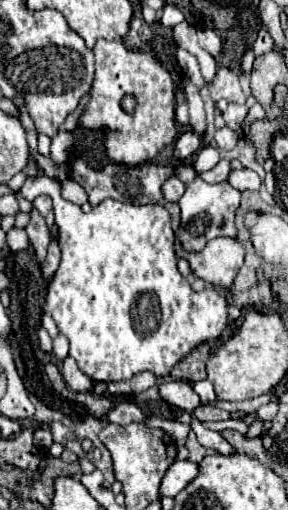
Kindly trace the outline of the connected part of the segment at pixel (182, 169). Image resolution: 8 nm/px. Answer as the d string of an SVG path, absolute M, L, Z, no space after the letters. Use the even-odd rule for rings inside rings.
M181 162L175 168L175 176L179 180L185 182L187 190L179 200L181 206L181 226L179 226L179 236L183 242L183 248L189 252L201 252L205 248L205 244L217 236L237 236L237 228L235 228L235 212L241 204L241 192L233 190L229 182L223 184L209 184L205 182L197 170L187 164Z

